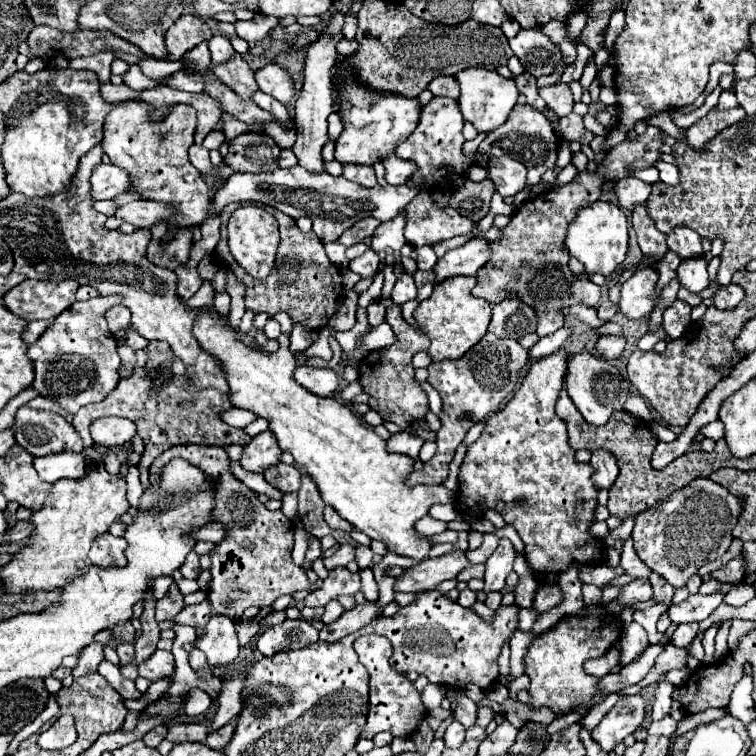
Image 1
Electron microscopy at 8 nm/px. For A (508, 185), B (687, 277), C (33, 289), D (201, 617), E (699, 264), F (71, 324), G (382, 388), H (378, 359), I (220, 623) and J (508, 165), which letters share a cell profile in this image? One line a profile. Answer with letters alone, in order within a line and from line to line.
A J
B E
C
D
F
G H
I

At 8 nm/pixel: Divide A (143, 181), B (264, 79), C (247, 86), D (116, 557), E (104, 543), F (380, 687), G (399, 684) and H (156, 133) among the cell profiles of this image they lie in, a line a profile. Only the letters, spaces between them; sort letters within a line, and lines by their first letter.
A H
B
C
D E
F G

